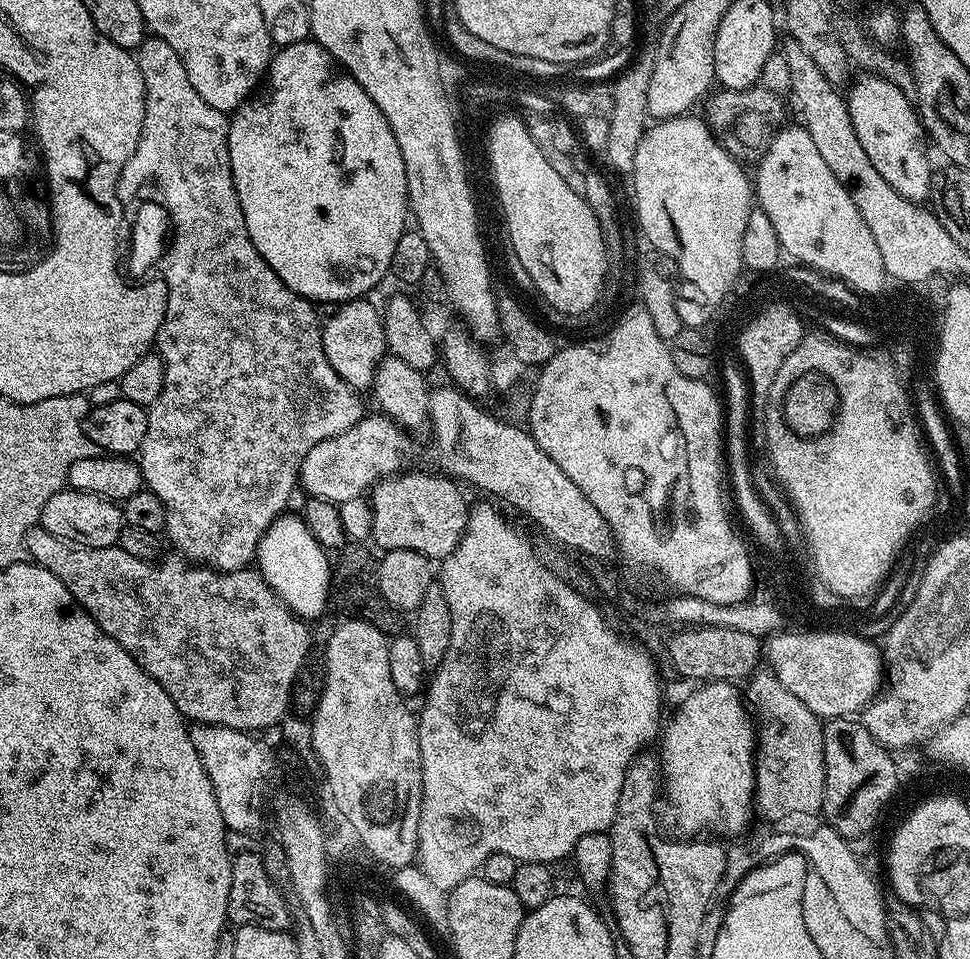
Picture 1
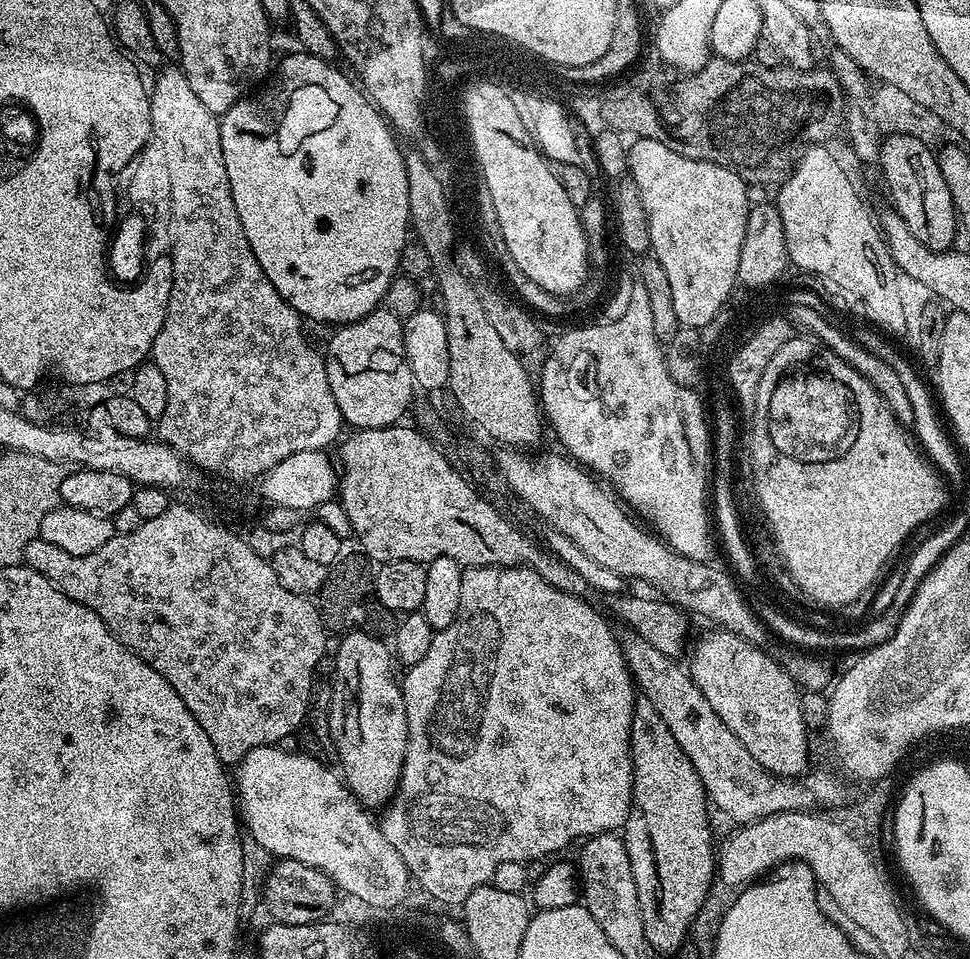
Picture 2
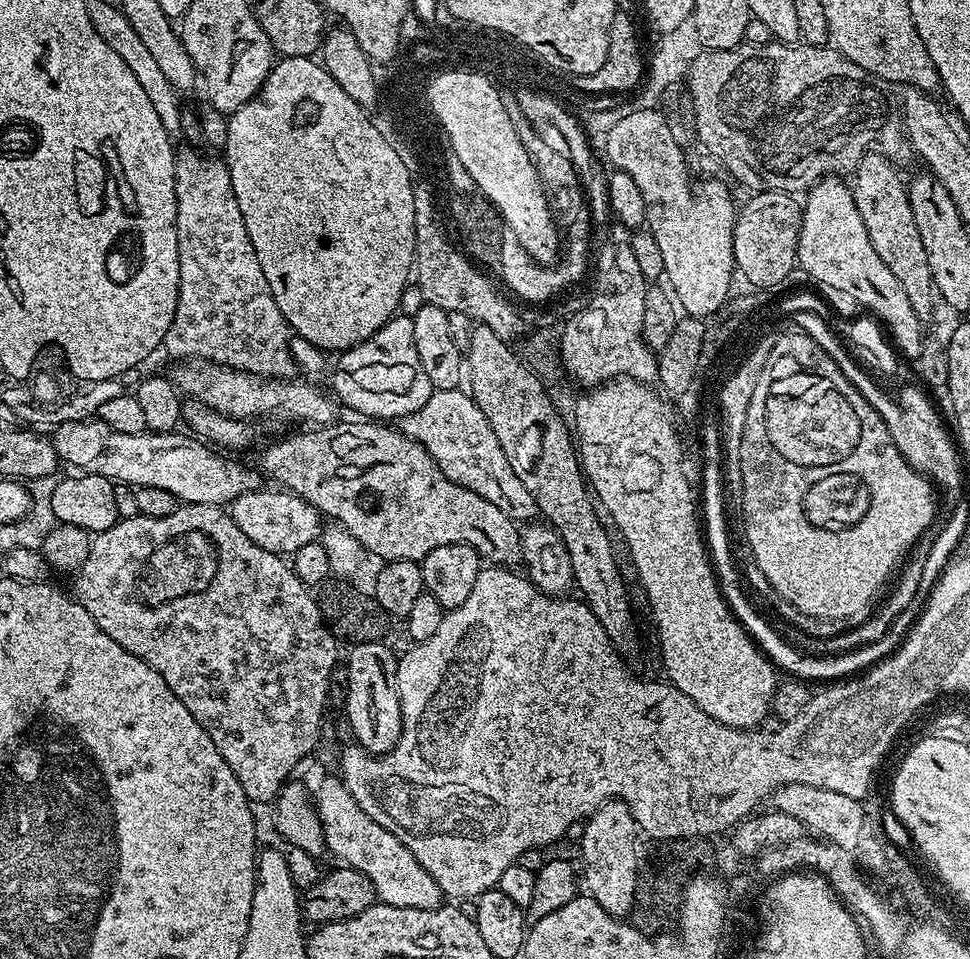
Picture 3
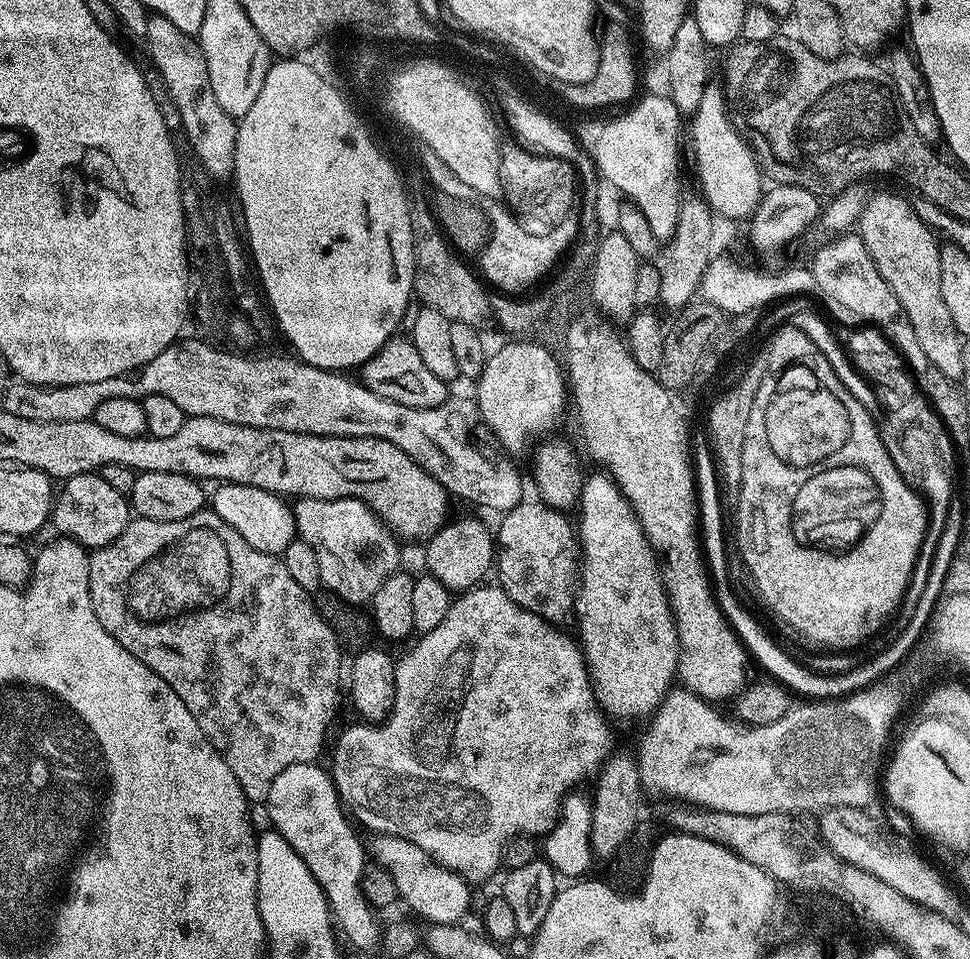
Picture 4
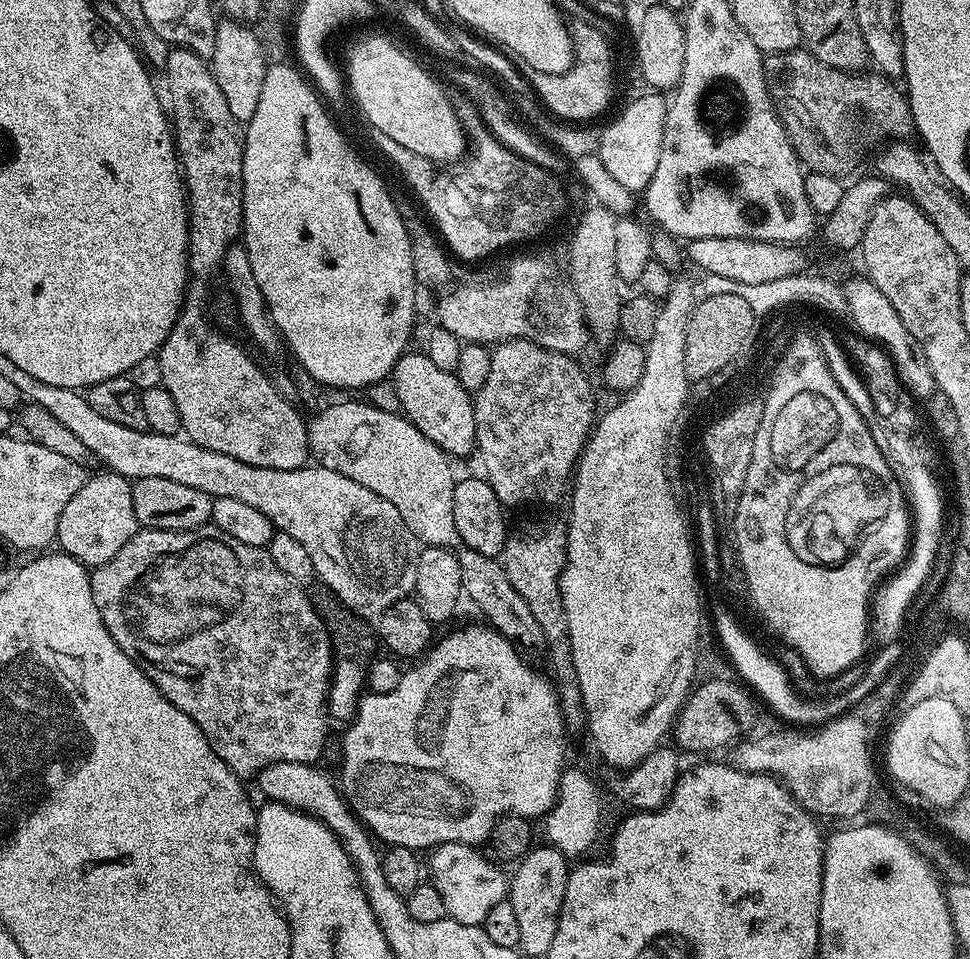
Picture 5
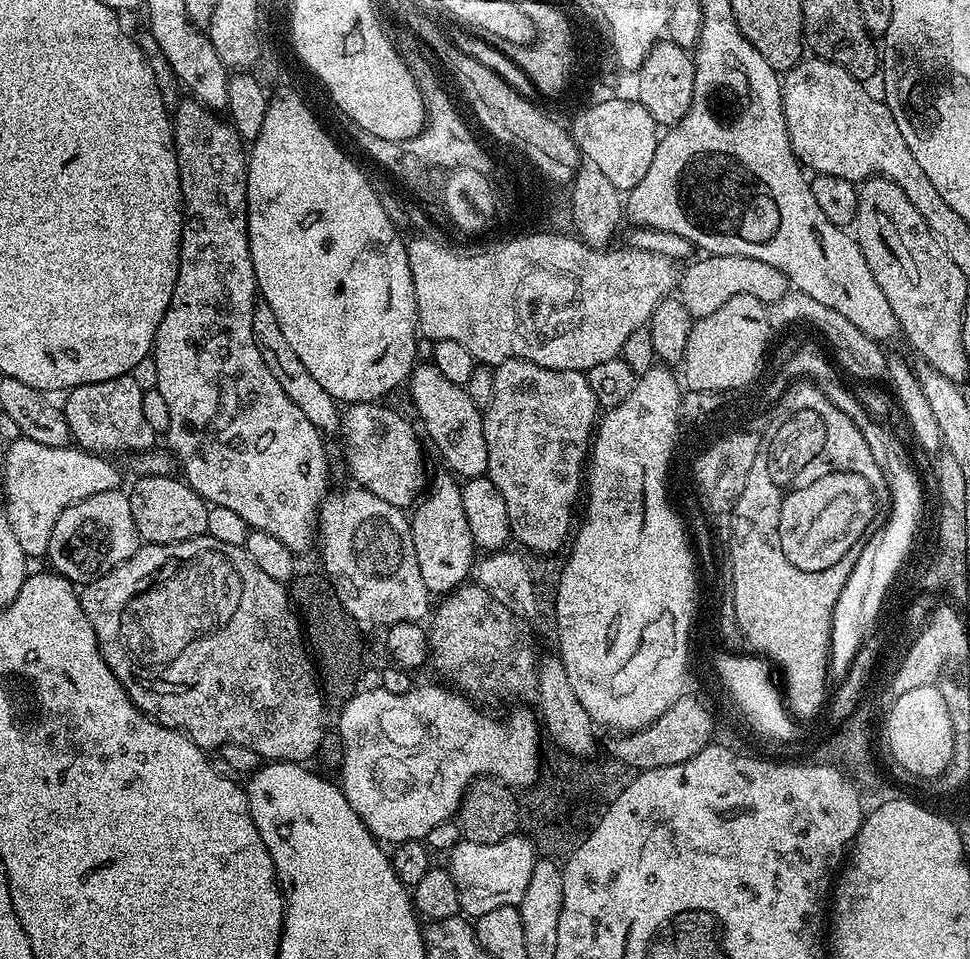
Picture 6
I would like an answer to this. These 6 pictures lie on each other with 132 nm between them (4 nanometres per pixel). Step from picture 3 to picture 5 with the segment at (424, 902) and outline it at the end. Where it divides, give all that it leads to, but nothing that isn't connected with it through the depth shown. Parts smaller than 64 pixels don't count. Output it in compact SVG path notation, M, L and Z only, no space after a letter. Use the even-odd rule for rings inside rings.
M438 844L431 849L426 868L432 871L430 882L442 898L445 913L463 924L483 925L493 906L506 899L509 877L499 863L487 860L479 847L470 844ZM492 863L492 864L491 864ZM500 867L500 868L499 868Z

